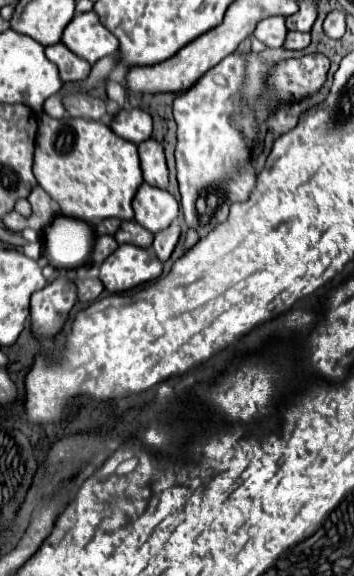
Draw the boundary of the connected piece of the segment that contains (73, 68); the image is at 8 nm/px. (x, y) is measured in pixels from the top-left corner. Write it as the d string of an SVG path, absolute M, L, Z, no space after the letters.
M62 42L60 44L54 44L54 46L48 46L44 50L46 58L50 62L54 62L60 70L60 78L64 82L76 82L76 80L82 80L88 76L90 72L90 64L82 58L78 58L74 52L70 52Z

